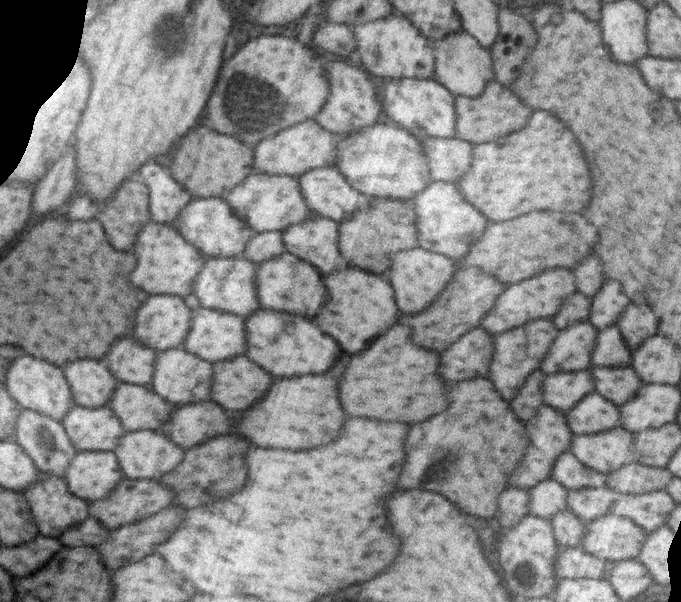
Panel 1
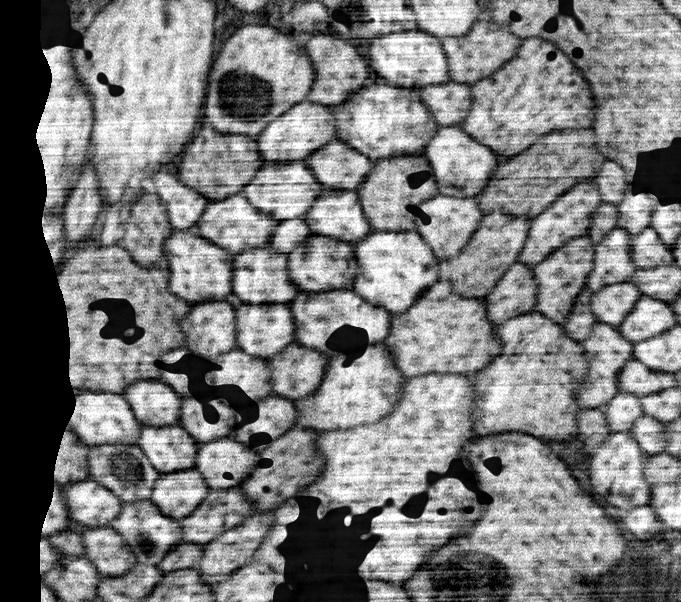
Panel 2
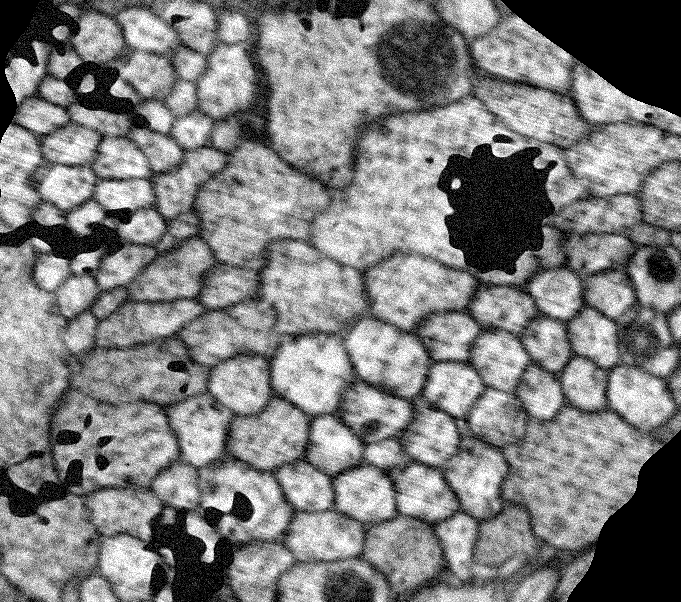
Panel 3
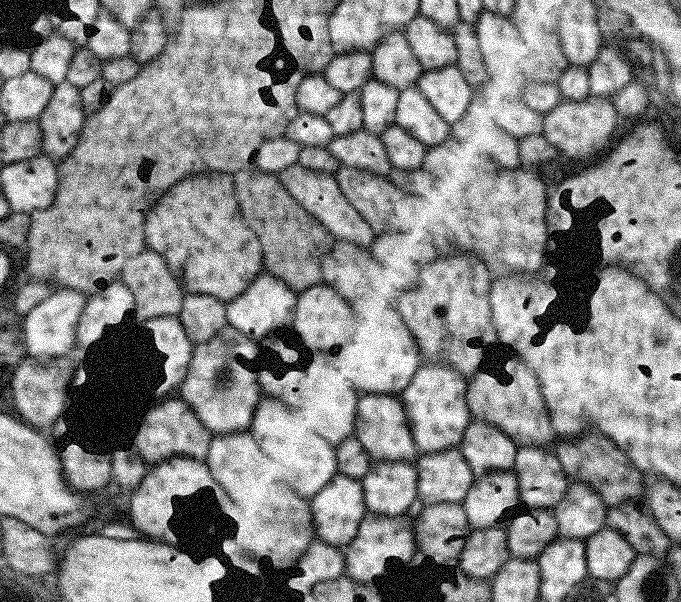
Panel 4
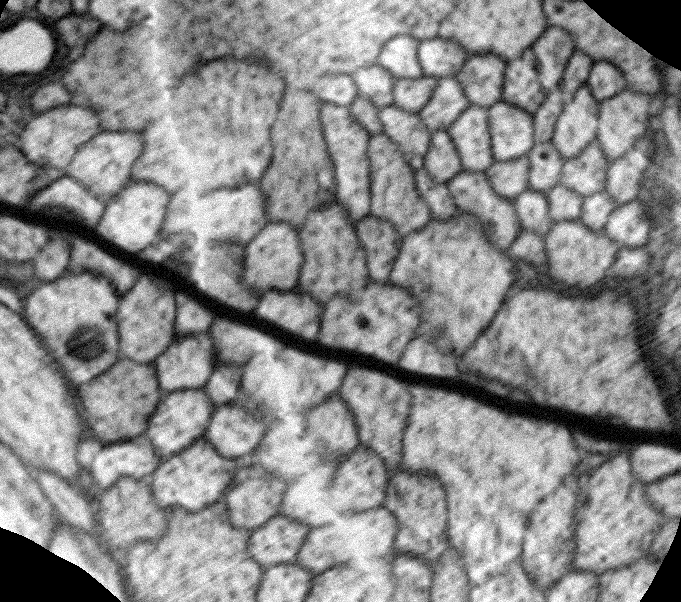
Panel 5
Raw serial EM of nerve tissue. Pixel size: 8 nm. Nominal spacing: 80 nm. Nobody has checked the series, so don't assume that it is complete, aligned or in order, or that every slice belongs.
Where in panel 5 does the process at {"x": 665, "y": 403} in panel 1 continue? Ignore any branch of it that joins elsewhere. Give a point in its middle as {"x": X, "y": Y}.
{"x": 481, "y": 79}

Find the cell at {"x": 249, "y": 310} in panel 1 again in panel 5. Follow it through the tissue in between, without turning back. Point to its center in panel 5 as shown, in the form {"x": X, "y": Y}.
{"x": 233, "y": 432}

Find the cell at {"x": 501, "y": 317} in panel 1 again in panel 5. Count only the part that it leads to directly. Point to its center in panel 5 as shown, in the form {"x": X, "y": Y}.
{"x": 347, "y": 141}

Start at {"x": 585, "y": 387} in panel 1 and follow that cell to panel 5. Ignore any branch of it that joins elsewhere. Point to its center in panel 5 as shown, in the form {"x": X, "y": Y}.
{"x": 443, "y": 162}

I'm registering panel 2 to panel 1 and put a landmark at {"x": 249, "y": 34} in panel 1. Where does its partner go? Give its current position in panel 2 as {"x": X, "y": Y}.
{"x": 232, "y": 32}

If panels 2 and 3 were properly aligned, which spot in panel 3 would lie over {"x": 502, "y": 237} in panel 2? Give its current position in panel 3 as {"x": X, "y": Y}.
{"x": 198, "y": 336}

